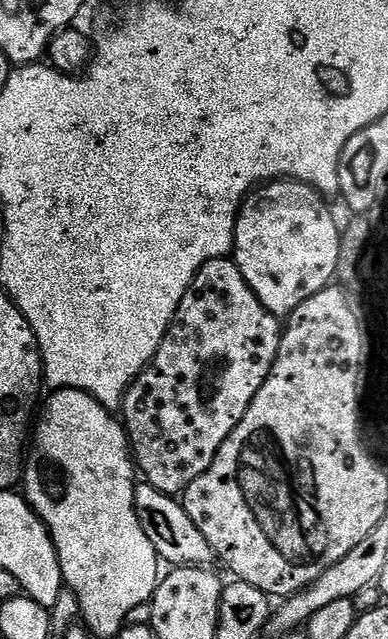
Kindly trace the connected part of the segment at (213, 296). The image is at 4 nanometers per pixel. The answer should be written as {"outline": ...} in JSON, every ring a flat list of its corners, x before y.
{"outline":[[233,258,213,259,200,268,176,309,164,341,160,341,160,349,156,349,156,357,152,357,150,364,134,379,126,390,126,396,122,399,120,418,125,426,126,436,130,439,132,458,145,482,149,483,151,487,160,489,160,493,178,497,185,492,188,484,196,481,196,477,200,477,200,473,204,473,210,468,220,445,224,445,224,441,228,441,232,429,236,429,236,425,240,425,244,413,248,413,248,405,252,405,256,393,260,393,260,385,264,385,264,381,270,376,270,370,276,361,276,353,280,349,282,333,283,328,280,326,279,316,273,315,259,301,246,278,240,273,238,264,234,262]]}

